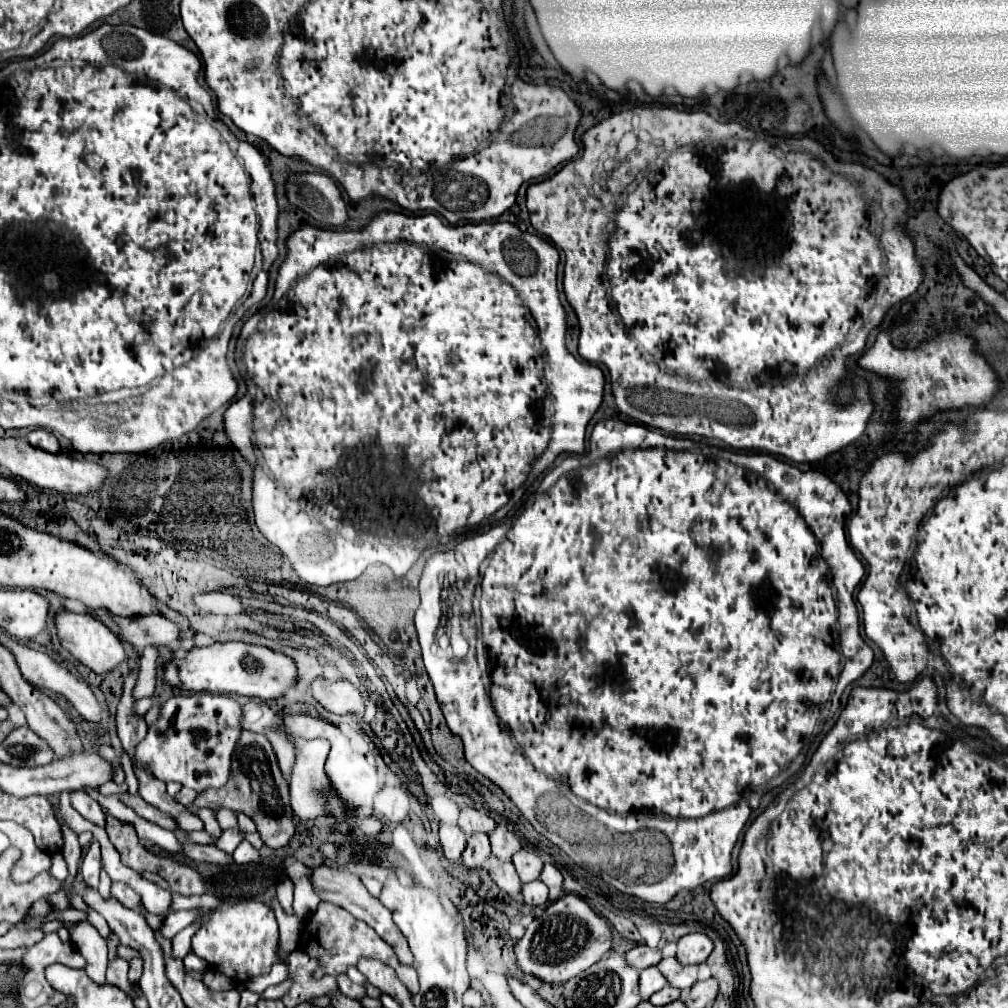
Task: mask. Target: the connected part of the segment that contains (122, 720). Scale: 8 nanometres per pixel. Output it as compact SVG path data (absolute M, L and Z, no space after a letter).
M123 641L123 643L125 643L127 657L133 659L135 665L131 669L131 677L125 679L125 691L123 691L123 697L121 697L121 701L117 705L117 713L115 713L115 727L117 727L117 735L121 739L123 749L133 757L137 743L147 735L147 723L133 713L133 703L135 701L131 697L131 689L133 689L135 679L137 679L135 675L139 671L139 653L127 641Z

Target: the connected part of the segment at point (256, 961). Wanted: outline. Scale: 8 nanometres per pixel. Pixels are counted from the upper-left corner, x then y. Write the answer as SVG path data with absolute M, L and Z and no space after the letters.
M228 901L219 905L217 911L207 911L207 915L191 939L191 949L219 973L245 983L253 977L267 975L275 963L283 963L279 957L279 929L269 905L257 901Z

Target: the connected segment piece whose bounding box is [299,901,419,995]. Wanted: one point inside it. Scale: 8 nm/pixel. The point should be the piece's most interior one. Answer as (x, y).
(334, 937)

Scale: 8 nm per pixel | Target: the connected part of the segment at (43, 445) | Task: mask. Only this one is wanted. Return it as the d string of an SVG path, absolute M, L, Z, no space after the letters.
M35 429L27 435L27 441L37 447L37 449L43 449L43 451L49 451L49 453L61 453L61 447L57 443L57 439L53 437L53 433L49 431L43 431L43 429Z

